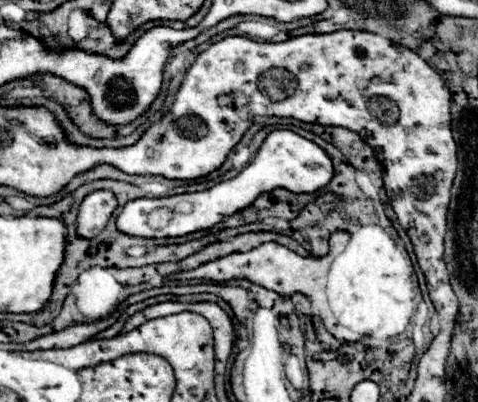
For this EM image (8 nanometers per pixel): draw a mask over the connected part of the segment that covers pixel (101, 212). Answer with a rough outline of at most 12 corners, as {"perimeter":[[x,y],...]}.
{"perimeter":[[100,189],[84,197],[78,211],[78,235],[98,235],[118,201]]}

